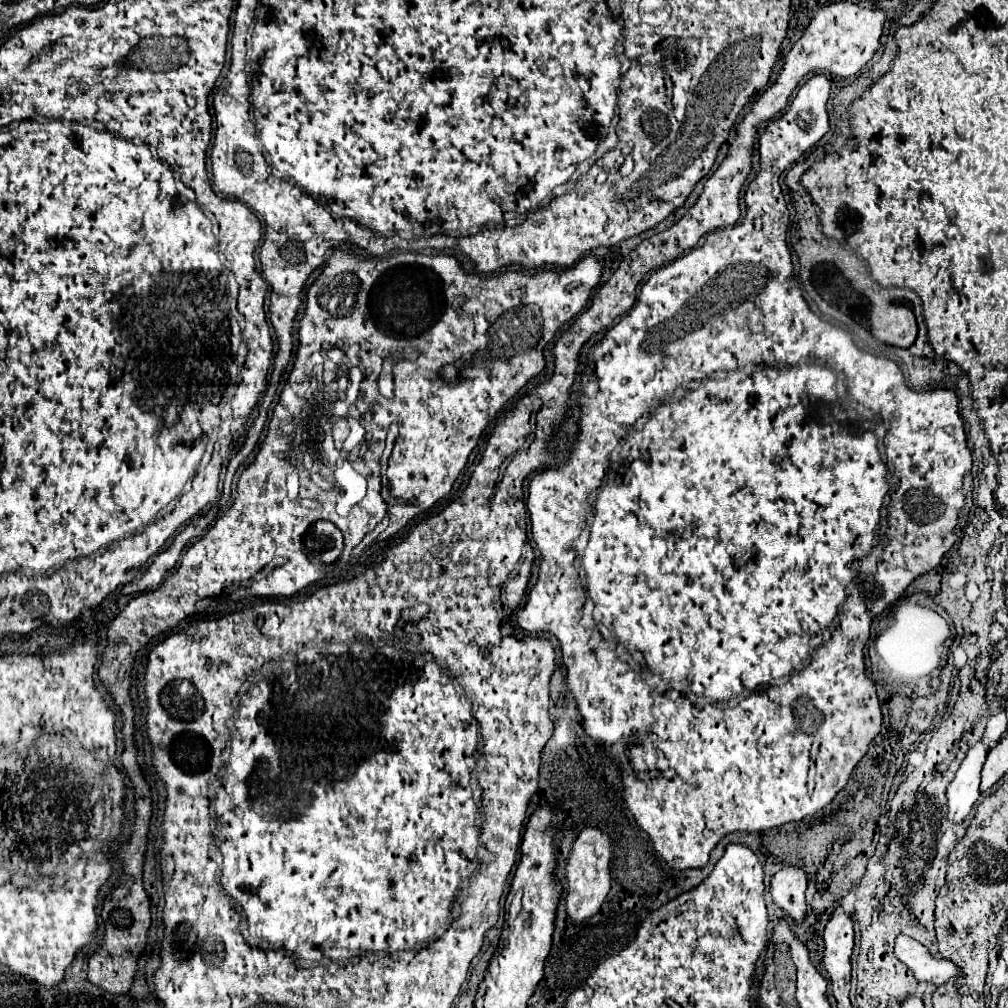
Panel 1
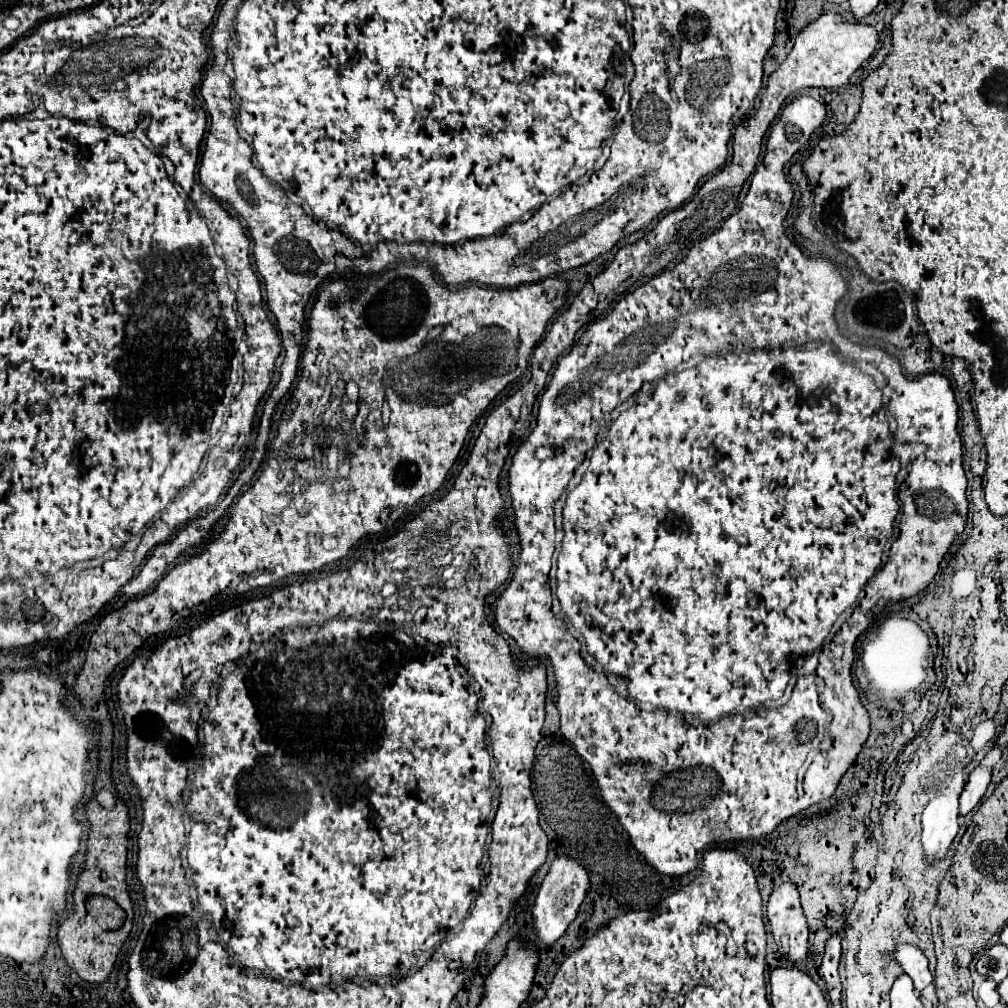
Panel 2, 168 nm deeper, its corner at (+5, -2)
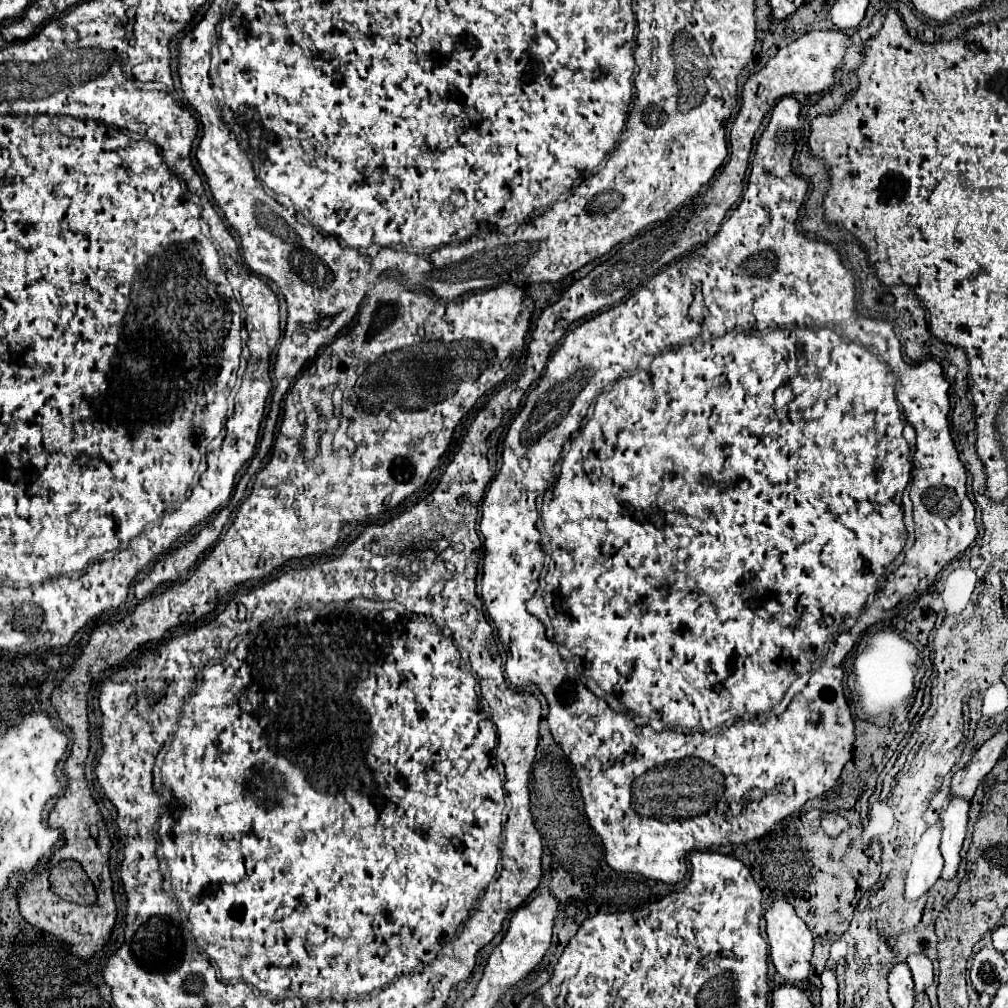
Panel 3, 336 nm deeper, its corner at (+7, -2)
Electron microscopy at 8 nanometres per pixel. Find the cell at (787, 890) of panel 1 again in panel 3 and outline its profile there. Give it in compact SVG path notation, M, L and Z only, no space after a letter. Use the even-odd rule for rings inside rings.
M787 900L775 902L765 912L765 920L767 920L767 938L769 938L769 946L771 946L771 960L773 960L777 974L781 974L781 978L787 980L789 984L807 980L807 976L811 972L809 960L811 960L811 948L813 948L813 936L811 936L811 930L807 928L807 924L795 914L793 906Z

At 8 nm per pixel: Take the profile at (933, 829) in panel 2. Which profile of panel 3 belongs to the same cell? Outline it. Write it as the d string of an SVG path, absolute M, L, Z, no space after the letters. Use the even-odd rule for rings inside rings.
M941 824L929 826L915 842L913 860L905 878L905 900L923 896L941 876L943 860L939 852Z

